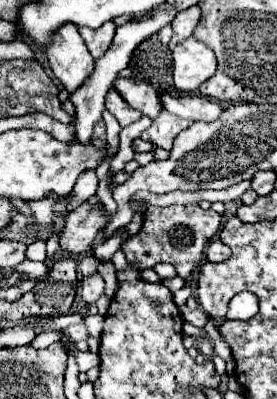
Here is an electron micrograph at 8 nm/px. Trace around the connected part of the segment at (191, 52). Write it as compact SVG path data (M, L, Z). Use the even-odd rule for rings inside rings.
M188 37L174 49L174 85L180 91L196 91L204 81L208 81L216 71L214 51Z

